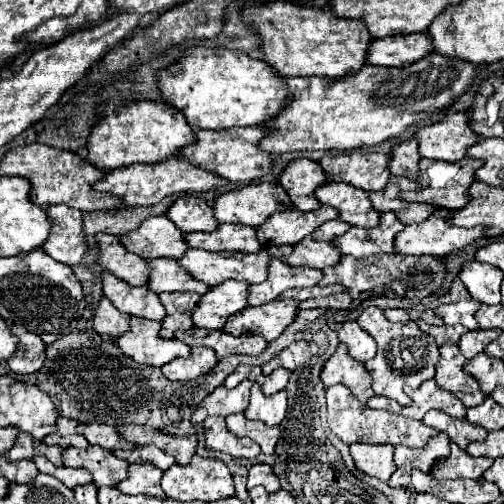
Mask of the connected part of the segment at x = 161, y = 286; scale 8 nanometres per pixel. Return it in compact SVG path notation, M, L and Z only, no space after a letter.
M153 259L151 261L151 283L147 287L151 287L155 293L163 293L163 291L195 291L199 295L203 295L205 291L209 291L209 285L201 285L201 281L197 281L195 277L189 277L189 273L185 273L185 269L181 269L181 265L177 265L175 259Z

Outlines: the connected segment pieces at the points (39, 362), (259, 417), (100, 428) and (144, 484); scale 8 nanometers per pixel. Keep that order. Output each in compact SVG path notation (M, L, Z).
M13 325L11 331L15 333L15 337L19 337L19 347L15 357L7 361L9 369L19 375L29 375L39 371L45 363L45 343L41 341L41 337L37 337L35 333L29 333L21 325Z
M257 383L251 387L251 401L245 411L245 417L255 419L255 421L263 421L269 427L277 427L285 419L285 411L287 411L285 391L265 397Z
M85 425L83 427L83 435L85 439L91 443L91 445L99 445L107 451L115 451L115 449L123 449L123 451L129 451L129 449L135 449L133 443L125 441L115 427L109 427L109 425Z
M133 463L129 465L129 475L125 481L117 485L121 493L129 495L151 495L151 497L165 497L159 481L161 481L163 471L149 465L149 463Z

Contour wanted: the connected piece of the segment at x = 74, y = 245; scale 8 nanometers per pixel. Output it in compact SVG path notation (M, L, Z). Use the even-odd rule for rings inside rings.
M51 205L45 211L51 221L51 235L45 241L43 251L69 267L79 265L87 253L83 213L67 205Z

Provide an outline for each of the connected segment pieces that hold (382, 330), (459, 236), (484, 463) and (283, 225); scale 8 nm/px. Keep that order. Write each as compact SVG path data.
M377 307L365 309L359 315L357 323L363 331L367 331L377 341L377 355L363 363L363 367L367 369L367 373L373 379L375 393L391 397L391 399L399 401L401 405L409 405L411 399L407 395L407 389L417 389L423 381L433 379L435 365L439 359L437 343L433 341L431 335L423 333L415 323L405 323L405 325L389 323L387 317L383 315L383 311Z
M449 209L435 211L427 221L407 225L395 239L399 255L445 257L477 239L485 237L487 227L457 227L451 223Z
M451 445L451 455L433 467L433 477L439 481L479 479L491 465L493 465L493 459L471 457L467 451L459 449L457 445Z
M323 205L315 211L299 211L299 209L289 209L289 211L277 211L265 225L257 227L257 237L263 247L273 247L273 245L295 245L303 237L311 235L317 227L321 227L329 219L337 219L339 213L337 209Z

